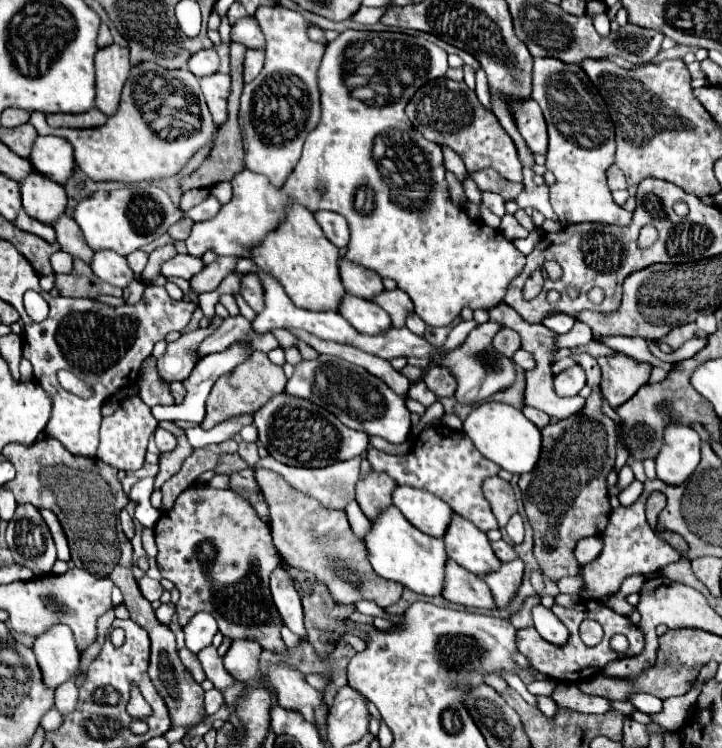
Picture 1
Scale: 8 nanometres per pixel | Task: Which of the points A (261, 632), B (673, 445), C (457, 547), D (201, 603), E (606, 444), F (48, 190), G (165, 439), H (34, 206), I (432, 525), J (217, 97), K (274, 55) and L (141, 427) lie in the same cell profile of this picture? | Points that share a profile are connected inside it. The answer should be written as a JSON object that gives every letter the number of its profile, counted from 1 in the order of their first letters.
{"A":1,"B":2,"C":3,"D":1,"E":4,"F":5,"G":6,"H":5,"I":7,"J":8,"K":9,"L":10}

